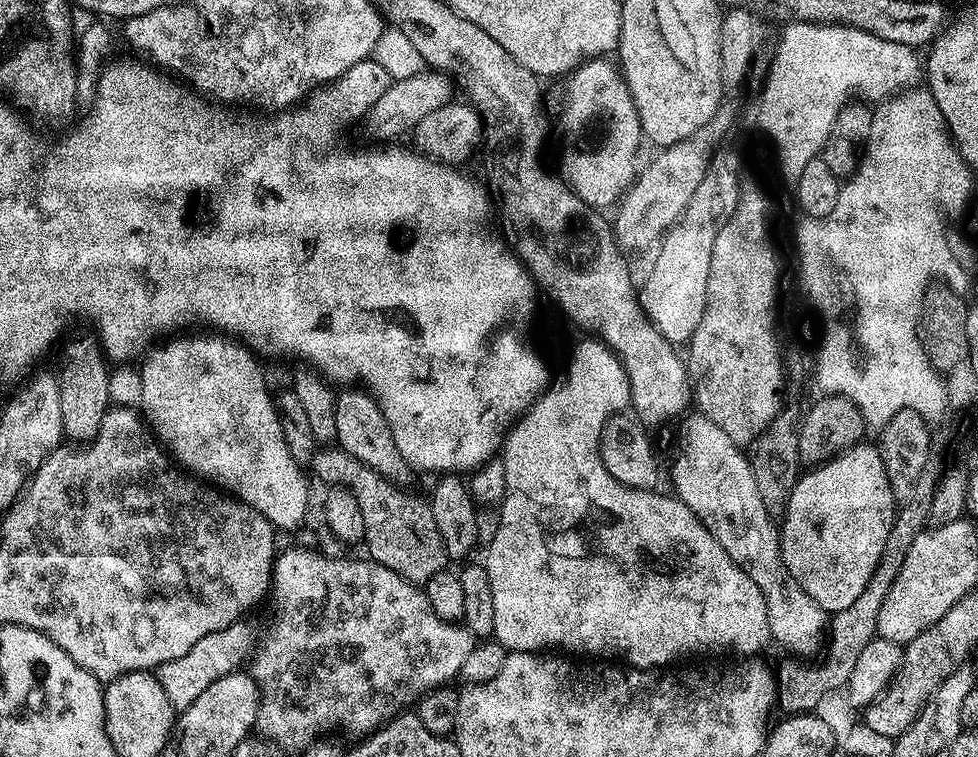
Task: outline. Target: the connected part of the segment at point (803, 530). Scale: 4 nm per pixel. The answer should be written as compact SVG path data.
M854 447L826 465L805 471L794 486L779 525L784 565L798 586L802 586L802 590L806 590L806 594L810 594L810 598L814 598L814 602L829 614L852 607L866 589L882 558L886 534L898 515L898 505L890 490L890 478L886 478L884 459L875 447L864 447Z

